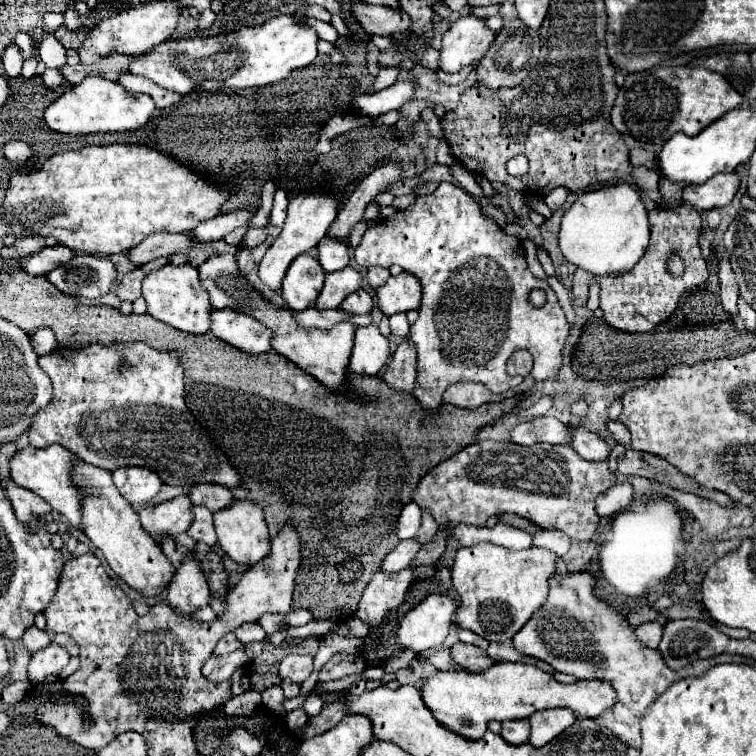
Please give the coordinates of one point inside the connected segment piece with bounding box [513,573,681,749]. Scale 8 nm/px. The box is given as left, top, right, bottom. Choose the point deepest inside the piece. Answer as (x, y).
(576, 633)

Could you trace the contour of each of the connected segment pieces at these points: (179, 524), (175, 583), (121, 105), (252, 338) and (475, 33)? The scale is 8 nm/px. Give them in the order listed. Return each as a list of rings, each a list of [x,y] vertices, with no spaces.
[[[187,495],[169,499],[159,505],[143,507],[139,513],[143,529],[155,539],[161,541],[165,537],[177,539],[191,525],[191,499]]]
[[[183,559],[167,587],[167,603],[177,611],[191,615],[197,607],[209,603],[209,585],[195,559]]]
[[[85,77],[81,85],[65,91],[55,103],[45,109],[45,123],[59,133],[115,133],[135,131],[147,123],[155,111],[155,101],[145,93],[129,93],[119,83],[103,77]]]
[[[211,309],[209,313],[211,333],[243,351],[267,353],[271,351],[273,329],[257,321],[253,315],[239,313],[235,309]]]
[[[475,15],[457,19],[443,35],[443,47],[439,51],[439,71],[459,73],[469,63],[481,59],[493,41],[493,31],[485,27],[485,21]]]

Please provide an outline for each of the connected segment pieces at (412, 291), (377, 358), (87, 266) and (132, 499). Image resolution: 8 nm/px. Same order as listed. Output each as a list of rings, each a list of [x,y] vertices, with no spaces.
[[[403,271],[397,277],[389,277],[389,281],[377,289],[377,303],[385,315],[405,313],[411,309],[419,309],[423,297],[423,287],[415,275]]]
[[[377,325],[357,327],[355,345],[349,359],[349,369],[359,375],[377,375],[389,357],[389,343],[379,333]]]
[[[77,255],[71,265],[63,265],[53,269],[47,279],[61,291],[73,297],[97,299],[107,295],[113,289],[119,273],[117,267],[105,259],[95,255]]]
[[[119,467],[113,471],[113,483],[129,503],[149,503],[163,485],[159,475],[145,467]]]

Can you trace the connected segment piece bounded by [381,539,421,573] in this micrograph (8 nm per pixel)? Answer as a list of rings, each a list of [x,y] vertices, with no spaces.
[[[405,539],[387,555],[387,559],[385,559],[385,563],[381,567],[387,569],[389,573],[405,569],[415,559],[419,549],[421,549],[421,545],[419,545],[417,539]]]

